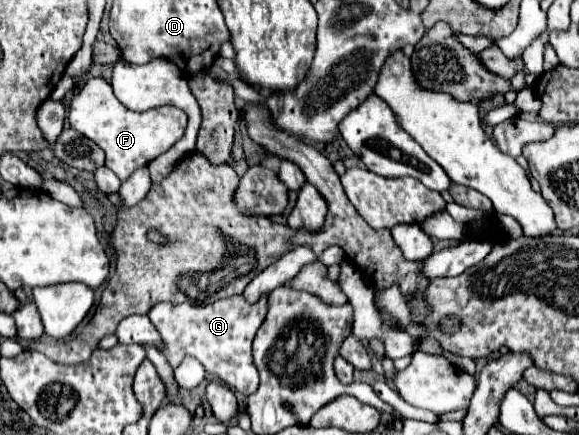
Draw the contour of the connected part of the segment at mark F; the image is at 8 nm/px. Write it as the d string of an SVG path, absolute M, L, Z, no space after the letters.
M91 78L71 100L69 126L79 134L93 140L103 148L107 160L105 166L111 168L121 180L129 178L137 166L149 164L153 158L167 152L177 140L183 138L187 128L187 114L173 106L163 106L161 110L131 112L113 94L111 84L103 78Z

